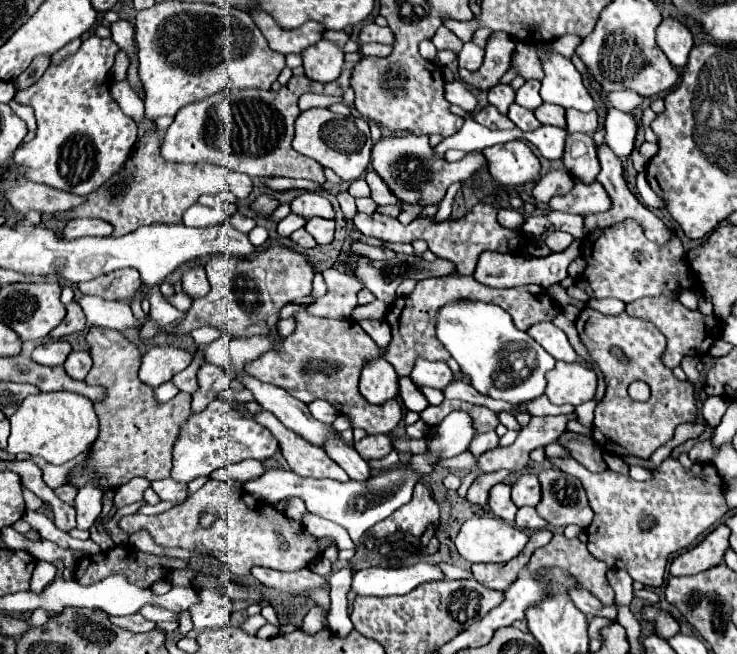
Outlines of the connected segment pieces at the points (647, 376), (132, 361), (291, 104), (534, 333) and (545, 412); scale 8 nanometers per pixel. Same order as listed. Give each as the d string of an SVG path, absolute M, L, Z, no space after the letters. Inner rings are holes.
M584 308L580 312L580 316L576 318L576 328L578 328L582 344L588 348L590 356L596 360L598 368L604 372L606 394L596 406L596 416L594 416L594 426L592 426L592 438L596 440L596 444L604 452L612 452L612 454L618 454L618 456L650 458L656 448L660 448L662 444L666 444L674 436L676 426L696 422L698 406L696 406L696 398L694 398L694 388L692 388L692 384L688 380L680 382L672 374L670 368L664 368L664 364L660 364L660 352L664 352L666 340L664 340L664 334L652 322L632 318L626 312L622 312L618 316L606 316L602 312L598 312L598 310ZM614 346L624 352L624 356L628 358L626 362L620 362L618 358L614 358L614 354L612 354ZM634 380L642 380L642 382L646 382L650 386L650 398L646 402L634 402L628 396L628 384L632 384Z
M92 328L86 334L90 344L90 356L94 360L86 384L104 386L106 394L94 404L96 414L100 416L100 436L92 450L86 454L84 462L72 468L68 474L68 484L82 488L88 482L94 482L102 492L116 490L118 486L130 482L134 476L144 476L150 482L168 478L172 468L172 444L180 424L186 420L190 410L190 394L178 392L164 408L158 408L154 390L138 378L140 368L140 350L124 338L120 332Z
M346 64L342 74L338 76L338 80L334 82L312 82L306 76L292 76L288 80L288 84L284 84L280 90L222 90L216 92L212 96L208 96L206 100L198 100L192 102L188 106L184 106L174 122L170 124L170 128L164 134L162 140L162 156L170 162L210 162L210 164L220 164L226 166L230 170L236 172L244 172L250 178L270 178L270 176L286 176L286 178L306 178L312 180L316 184L324 184L324 168L322 164L318 164L312 158L306 158L302 154L298 154L292 148L292 138L294 138L294 120L300 114L298 108L298 98L306 92L314 92L314 94L330 94L330 96L340 96L344 94L344 90L350 86L350 76L352 76L352 64Z
M544 322L544 324L534 324L528 334L546 348L548 354L554 356L554 360L562 360L562 362L576 362L576 352L574 348L570 346L566 334L556 328L552 322Z
M544 394L536 400L532 400L532 404L522 404L522 410L528 410L532 416L550 416L550 414L572 414L574 406L572 404L564 404L564 406L556 406L552 404Z

